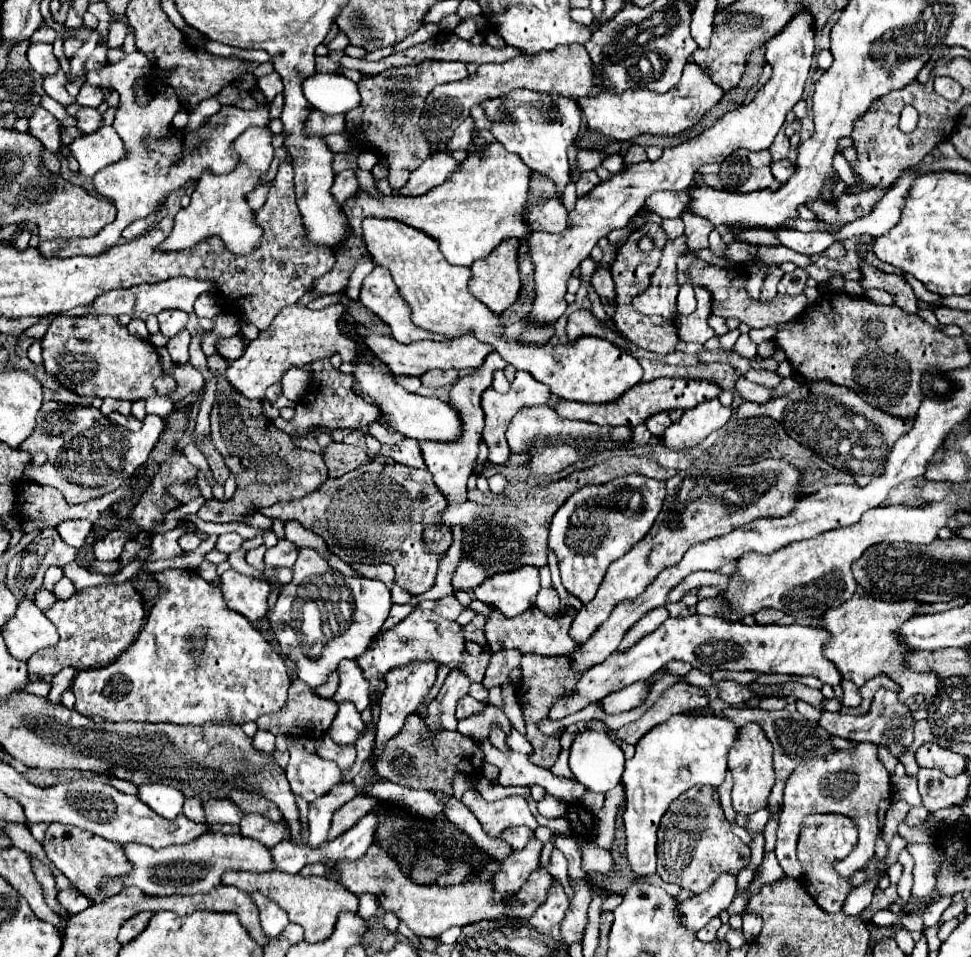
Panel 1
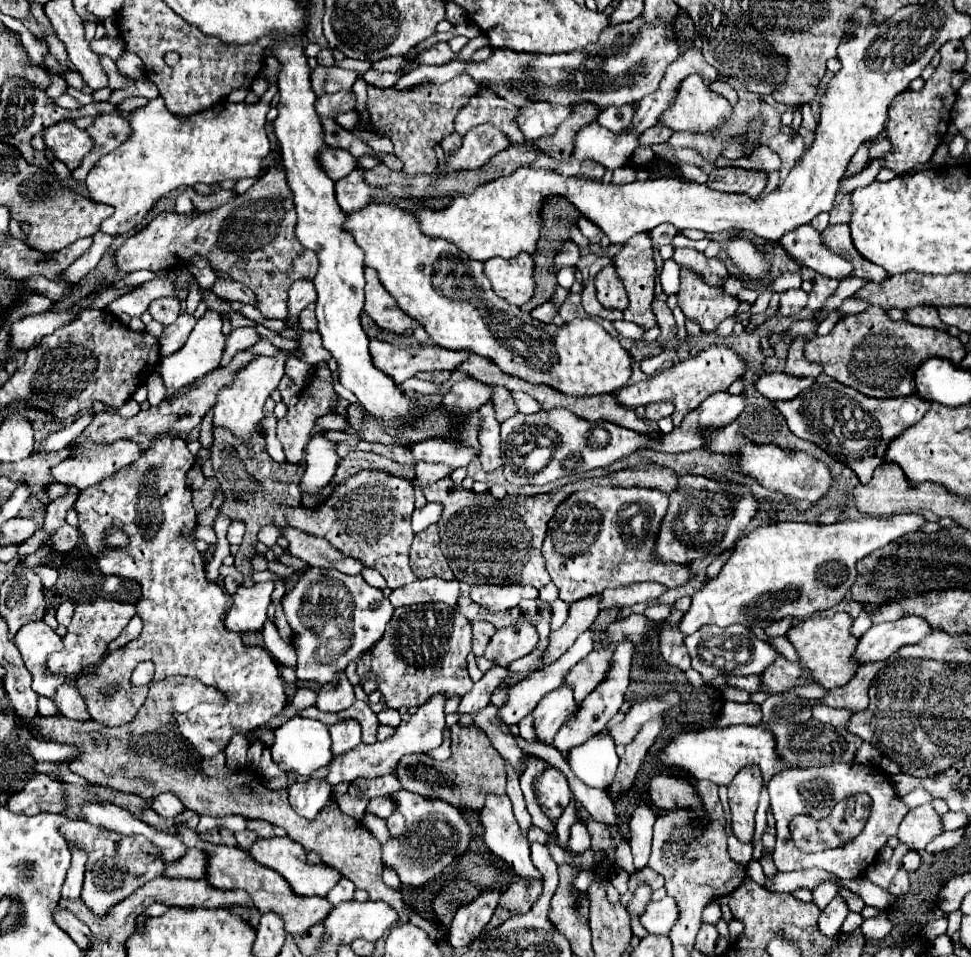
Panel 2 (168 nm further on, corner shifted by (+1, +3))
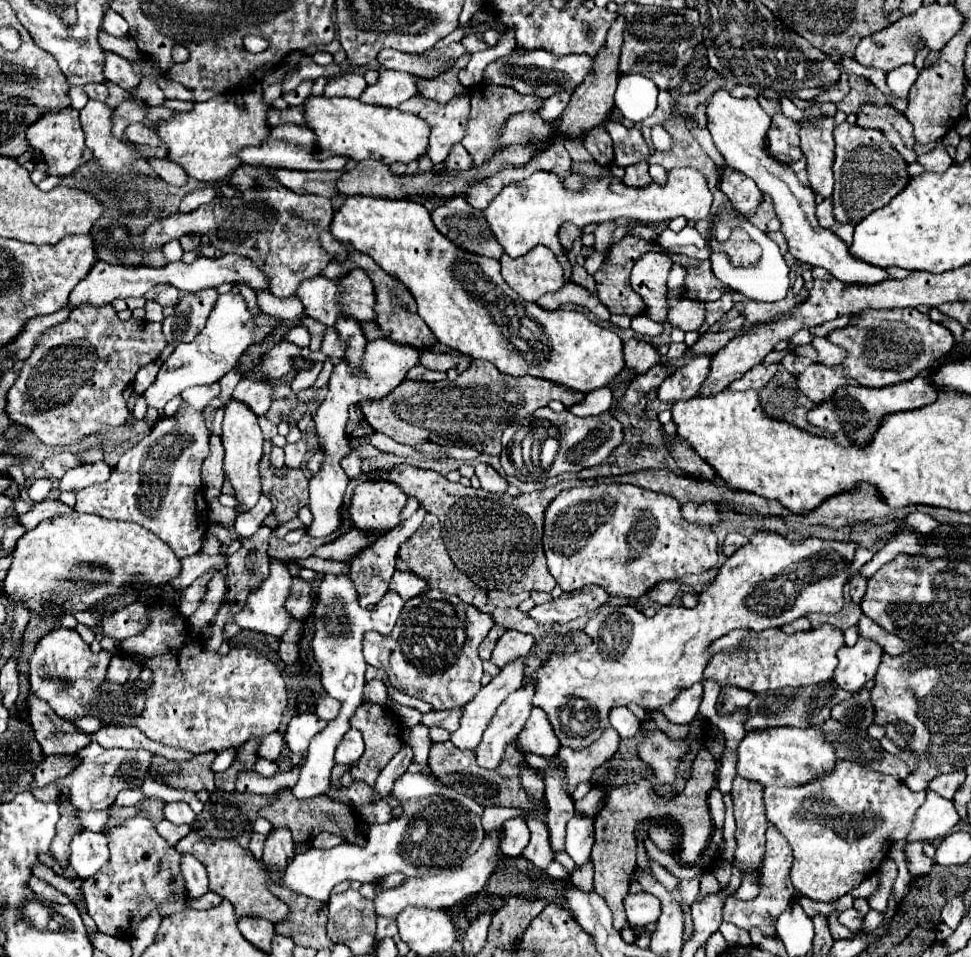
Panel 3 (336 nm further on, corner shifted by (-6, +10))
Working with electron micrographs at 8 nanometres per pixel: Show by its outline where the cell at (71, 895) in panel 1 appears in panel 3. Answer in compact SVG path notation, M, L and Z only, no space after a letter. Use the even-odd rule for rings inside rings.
M83 830L77 838L71 840L71 866L75 868L81 880L93 876L109 860L107 838L103 832Z

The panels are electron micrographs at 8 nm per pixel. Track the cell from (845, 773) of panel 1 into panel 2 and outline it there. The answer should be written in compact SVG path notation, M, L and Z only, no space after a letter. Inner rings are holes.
M834 763L832 767L810 767L810 769L786 769L772 777L768 783L768 795L770 795L770 811L776 819L776 849L774 849L774 863L778 871L800 871L818 867L828 873L834 873L840 879L856 879L866 873L866 869L876 863L878 851L888 843L890 837L896 835L900 821L908 813L908 805L896 795L894 787L890 785L888 777L882 771L876 771L874 767L866 767L860 763L846 765L846 763ZM856 793L868 793L872 797L872 813L868 817L866 827L858 837L854 837L848 845L848 849L829 849L817 853L804 853L796 849L792 837L790 837L790 821L796 815L810 815L814 819L824 819L830 815L832 807L846 797L852 797Z

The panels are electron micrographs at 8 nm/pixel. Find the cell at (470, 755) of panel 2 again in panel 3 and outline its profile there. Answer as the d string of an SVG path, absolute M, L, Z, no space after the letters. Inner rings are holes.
M451 742L431 744L431 752L429 752L429 768L431 768L431 772L437 778L441 778L443 784L453 788L455 792L473 798L481 806L519 806L519 808L525 808L527 812L531 812L531 802L527 800L527 794L521 788L519 778L517 778L521 764L527 764L527 760L521 754L517 754L513 744L509 744L505 748L501 766L497 766L497 770L485 770L485 768L477 766L473 750L459 750ZM437 746L439 746L439 756L445 758L445 760L437 760Z

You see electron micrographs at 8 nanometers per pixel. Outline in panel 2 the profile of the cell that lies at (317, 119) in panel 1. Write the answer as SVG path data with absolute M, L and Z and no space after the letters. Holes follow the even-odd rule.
M338 91L316 99L316 111L320 117L336 119L336 115L356 109L356 95L352 91Z

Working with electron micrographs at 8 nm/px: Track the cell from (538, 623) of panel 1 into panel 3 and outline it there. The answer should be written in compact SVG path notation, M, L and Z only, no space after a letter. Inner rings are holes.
M507 630L497 640L497 646L495 646L493 654L491 654L491 662L501 668L507 662L515 660L517 656L529 654L533 642L535 642L535 638L531 634L523 634L523 632L517 632L517 630Z

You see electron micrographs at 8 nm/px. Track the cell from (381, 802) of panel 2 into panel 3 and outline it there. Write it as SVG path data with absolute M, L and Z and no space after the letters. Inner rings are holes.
M405 772L393 786L391 796L399 802L405 804L413 798L423 798L423 796L431 796L431 794L439 794L439 788L435 786L435 778L427 778L423 774L409 774Z

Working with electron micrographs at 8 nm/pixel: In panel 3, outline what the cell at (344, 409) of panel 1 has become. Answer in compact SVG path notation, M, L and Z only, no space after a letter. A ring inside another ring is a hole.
M301 432L301 440L291 444L291 446L285 446L285 466L291 466L291 468L299 468L305 454L307 454L307 432Z

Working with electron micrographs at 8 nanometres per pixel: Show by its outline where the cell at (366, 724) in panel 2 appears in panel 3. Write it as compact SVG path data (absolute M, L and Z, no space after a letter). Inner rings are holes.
M363 702L353 718L349 720L349 724L357 730L361 730L363 734L363 740L365 740L365 754L359 758L359 762L351 768L351 774L353 774L353 780L363 780L367 784L375 784L379 772L385 768L385 764L389 762L389 758L393 758L395 752L399 752L399 742L397 742L397 734L399 734L399 724L391 712L391 708L387 706L379 706L379 704L369 704L369 702Z

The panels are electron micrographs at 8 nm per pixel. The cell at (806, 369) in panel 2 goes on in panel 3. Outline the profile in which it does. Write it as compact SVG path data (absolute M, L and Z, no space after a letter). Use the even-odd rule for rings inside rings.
M813 338L811 346L817 350L819 354L819 362L833 368L833 366L839 366L845 358L845 350L841 350L839 346L827 342L827 338Z

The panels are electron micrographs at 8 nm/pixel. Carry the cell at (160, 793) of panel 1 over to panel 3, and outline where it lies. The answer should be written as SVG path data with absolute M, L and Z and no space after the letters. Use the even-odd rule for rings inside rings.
M167 802L165 804L165 818L173 824L191 824L195 820L195 812L187 802Z

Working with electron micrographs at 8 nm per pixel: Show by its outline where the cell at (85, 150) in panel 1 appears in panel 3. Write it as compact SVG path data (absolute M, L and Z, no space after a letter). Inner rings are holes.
M67 106L67 110L57 110L57 114L41 116L35 124L29 126L27 138L29 138L29 144L37 152L43 154L45 162L49 164L49 174L53 174L53 176L69 176L81 164L85 164L93 158L91 150L85 146L85 132L81 130L79 112L71 106Z

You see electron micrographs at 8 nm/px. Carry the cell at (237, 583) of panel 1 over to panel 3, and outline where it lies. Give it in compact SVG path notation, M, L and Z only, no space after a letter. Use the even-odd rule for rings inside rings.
M270 558L270 565L269 578L259 590L249 594L245 608L233 614L233 622L239 628L283 636L289 624L289 614L285 612L285 596L289 594L291 574L287 566L275 558Z

